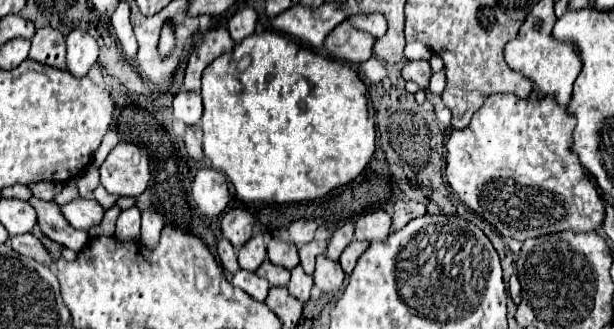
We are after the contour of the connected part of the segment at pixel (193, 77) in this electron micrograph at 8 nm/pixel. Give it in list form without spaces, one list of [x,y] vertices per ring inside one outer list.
[[[225,27],[211,29],[201,35],[201,39],[195,43],[189,59],[187,59],[187,69],[183,85],[189,91],[199,91],[201,89],[201,73],[203,69],[219,55],[231,53],[235,41],[231,39],[229,31]]]

